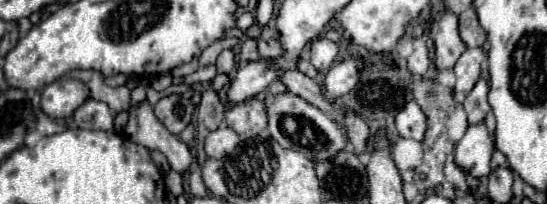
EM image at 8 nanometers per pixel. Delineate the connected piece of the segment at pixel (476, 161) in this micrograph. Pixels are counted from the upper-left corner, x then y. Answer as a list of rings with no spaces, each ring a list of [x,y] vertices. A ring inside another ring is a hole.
[[[468,126],[464,138],[456,144],[454,164],[472,178],[484,178],[490,174],[490,156],[494,152],[494,140],[486,126]]]

